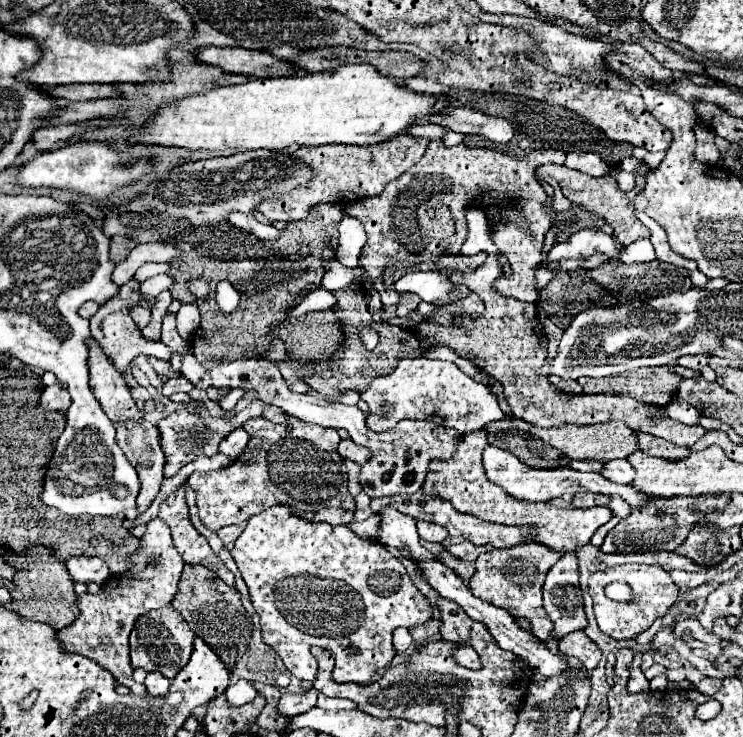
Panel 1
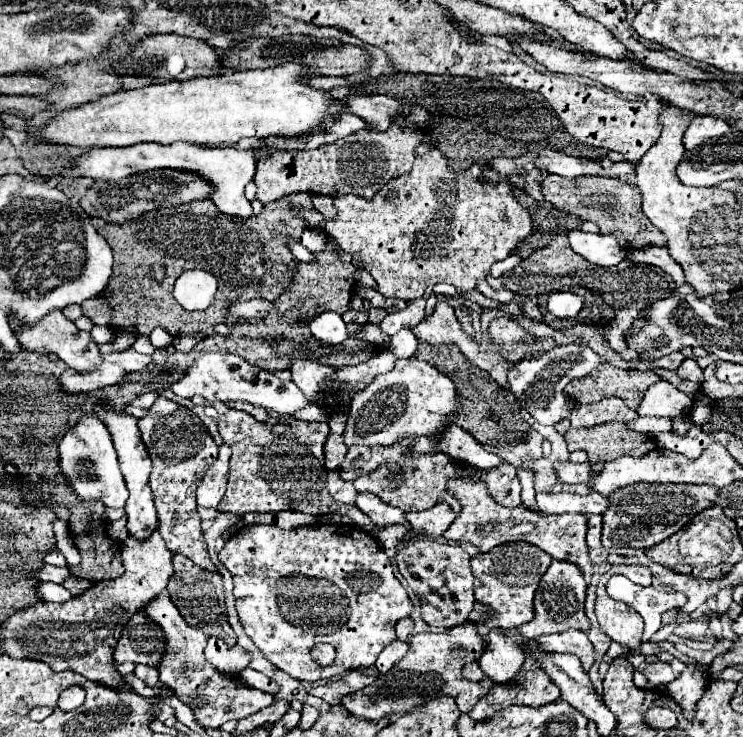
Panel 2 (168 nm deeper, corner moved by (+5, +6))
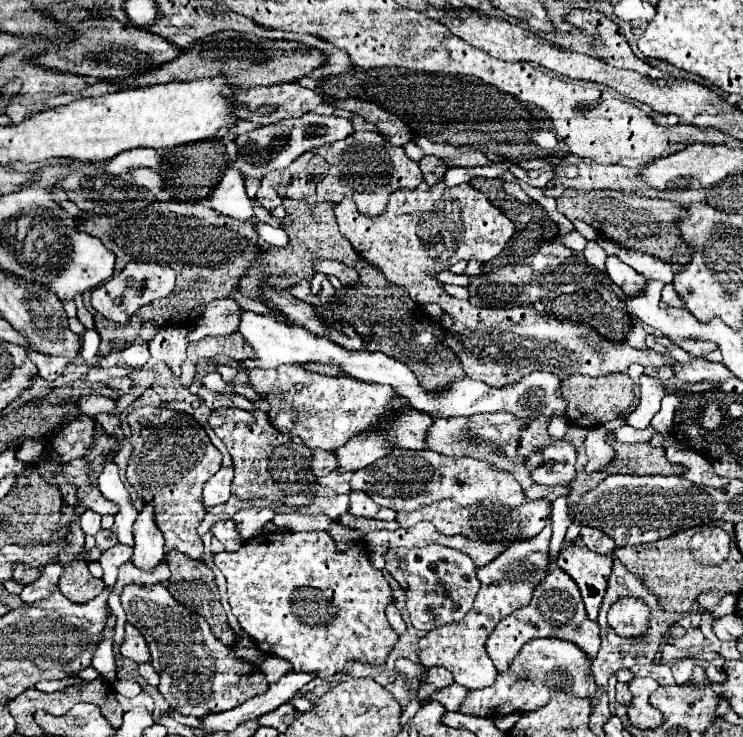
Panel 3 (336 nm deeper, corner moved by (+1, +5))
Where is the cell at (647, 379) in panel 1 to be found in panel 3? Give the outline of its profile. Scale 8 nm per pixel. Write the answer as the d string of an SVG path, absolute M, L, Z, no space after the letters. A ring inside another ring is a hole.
M573 375L561 385L561 397L567 403L565 417L571 425L579 427L597 427L603 425L619 415L619 411L627 409L633 399L633 381L629 375L603 375L603 377L589 377L589 375Z

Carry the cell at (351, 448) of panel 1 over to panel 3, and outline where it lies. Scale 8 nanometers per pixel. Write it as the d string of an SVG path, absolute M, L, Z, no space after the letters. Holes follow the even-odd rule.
M313 451L313 461L311 461L313 477L319 479L319 477L329 475L333 471L333 467L335 467L335 461L337 459L333 459L331 451Z

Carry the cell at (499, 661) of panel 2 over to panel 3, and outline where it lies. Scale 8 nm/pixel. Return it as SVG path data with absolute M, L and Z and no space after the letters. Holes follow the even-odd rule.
M561 569L549 571L549 575L535 587L531 601L525 607L513 611L513 615L501 619L501 623L497 623L493 635L489 635L485 643L485 651L495 663L497 671L501 673L505 671L505 667L509 667L513 655L521 651L521 645L525 645L529 639L535 637L559 637L563 641L575 643L587 655L589 665L597 657L601 645L599 625L585 615L585 605L581 601L581 593L577 591L577 585Z

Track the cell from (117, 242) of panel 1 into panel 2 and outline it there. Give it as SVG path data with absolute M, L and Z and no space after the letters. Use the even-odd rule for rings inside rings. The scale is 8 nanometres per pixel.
M301 192L271 202L259 216L249 220L221 214L211 200L197 200L153 210L143 214L139 222L127 222L125 226L103 226L99 232L107 238L115 256L113 276L103 294L103 298L113 304L113 330L123 328L139 336L149 334L155 326L161 326L173 336L197 332L213 336L215 326L225 322L227 310L233 302L245 302L251 298L277 300L285 292L287 280L293 278L297 266L287 242L289 238L301 238L307 228L303 216L297 218L295 212L289 214L287 208L293 206L315 210L311 196ZM153 264L161 264L165 268L165 278L161 282L157 282L151 274ZM187 268L203 268L219 280L217 298L203 312L189 312L173 298L171 286Z

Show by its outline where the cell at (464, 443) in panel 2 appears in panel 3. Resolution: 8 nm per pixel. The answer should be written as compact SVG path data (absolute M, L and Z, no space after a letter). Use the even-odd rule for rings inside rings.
M281 365L275 369L251 369L247 371L249 383L269 403L269 421L279 433L297 435L309 449L335 451L347 441L365 431L381 429L387 433L391 447L395 449L423 449L423 437L431 425L431 417L409 407L391 411L389 399L393 389L377 383L357 381L353 377L325 377L311 373L299 365Z

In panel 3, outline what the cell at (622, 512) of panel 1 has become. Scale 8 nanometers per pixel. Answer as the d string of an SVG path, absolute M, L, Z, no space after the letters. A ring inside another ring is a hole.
M389 451L385 459L377 459L377 463L371 463L369 467L351 475L351 489L363 491L365 483L371 483L371 491L367 495L377 505L389 507L393 511L413 511L417 507L425 507L443 499L453 499L463 507L471 507L481 499L493 499L505 507L519 507L527 501L521 485L509 473L491 469L487 463L471 457L451 459L433 451Z

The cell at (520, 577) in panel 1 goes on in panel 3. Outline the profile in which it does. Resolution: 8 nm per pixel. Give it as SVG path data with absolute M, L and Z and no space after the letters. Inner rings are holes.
M549 517L545 531L541 531L537 539L533 541L529 539L529 543L513 543L503 553L499 553L491 563L477 569L477 579L481 581L481 589L475 597L473 609L461 621L441 625L419 639L417 657L421 665L447 667L453 673L455 683L467 689L481 689L493 683L493 679L497 677L497 669L493 667L493 661L489 659L489 655L485 655L485 639L493 633L495 625L503 617L511 615L517 607L523 607L525 603L529 603L533 589L547 575L549 537L552 535L551 523Z

